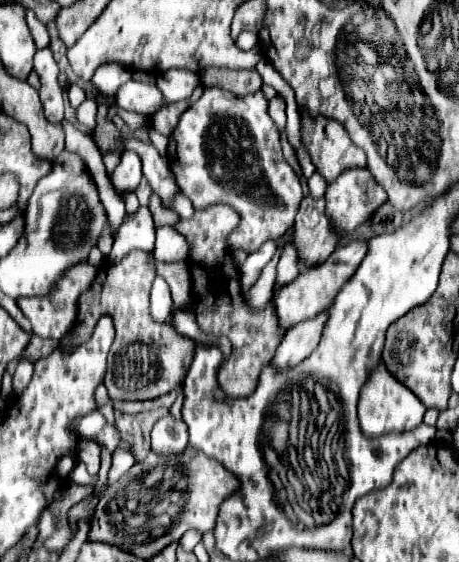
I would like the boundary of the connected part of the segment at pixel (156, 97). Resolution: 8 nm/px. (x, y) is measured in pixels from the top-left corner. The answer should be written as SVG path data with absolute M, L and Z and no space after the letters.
M129 79L125 85L119 87L115 95L115 105L125 111L153 115L157 109L161 109L161 93L157 91L155 85Z

